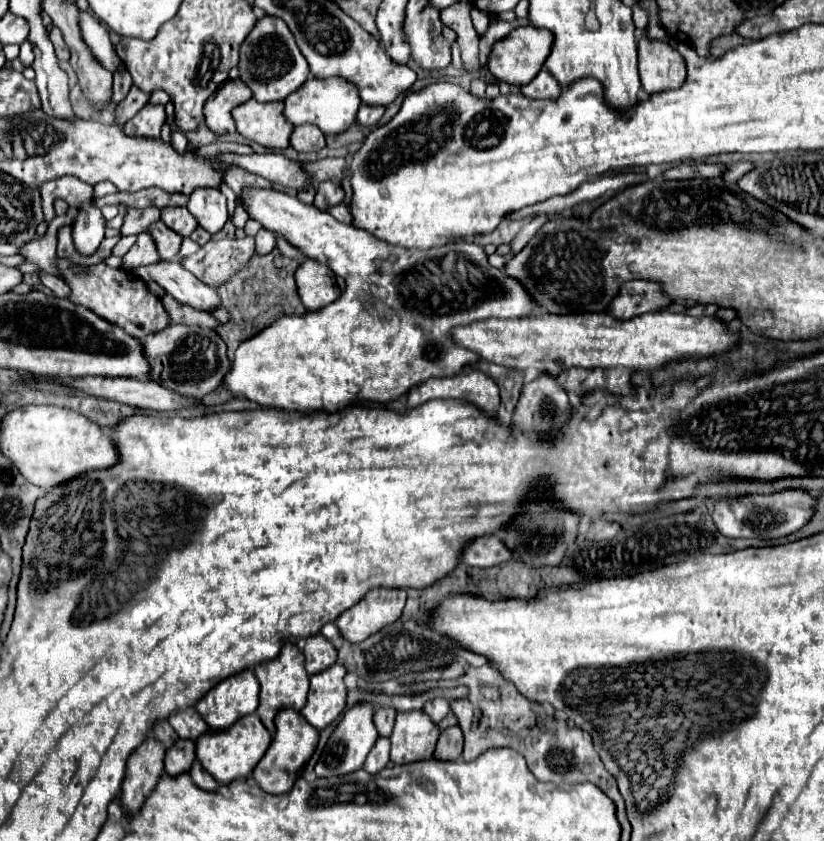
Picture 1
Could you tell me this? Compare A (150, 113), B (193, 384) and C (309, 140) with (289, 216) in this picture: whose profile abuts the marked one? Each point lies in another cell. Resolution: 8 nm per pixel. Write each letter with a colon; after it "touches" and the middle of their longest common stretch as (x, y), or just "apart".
A: apart
B: touches (228, 372)
C: apart

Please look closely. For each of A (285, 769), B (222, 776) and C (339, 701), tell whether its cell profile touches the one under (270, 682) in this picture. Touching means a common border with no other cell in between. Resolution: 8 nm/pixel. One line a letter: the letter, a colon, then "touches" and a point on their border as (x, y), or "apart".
A: touches (278, 712)
B: touches (263, 723)
C: touches (307, 693)

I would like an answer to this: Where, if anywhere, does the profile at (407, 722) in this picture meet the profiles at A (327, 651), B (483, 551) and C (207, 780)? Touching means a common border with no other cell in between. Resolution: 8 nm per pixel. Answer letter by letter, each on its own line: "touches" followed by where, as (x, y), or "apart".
A: apart
B: apart
C: apart

